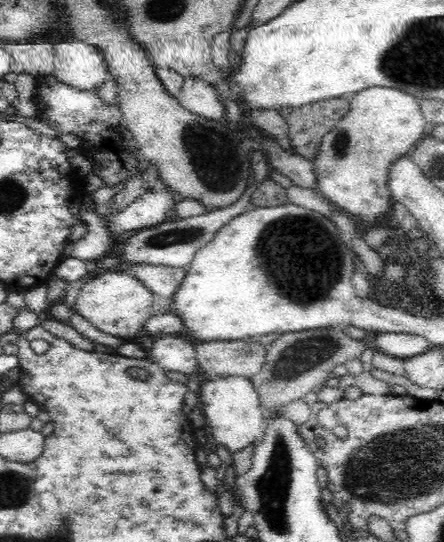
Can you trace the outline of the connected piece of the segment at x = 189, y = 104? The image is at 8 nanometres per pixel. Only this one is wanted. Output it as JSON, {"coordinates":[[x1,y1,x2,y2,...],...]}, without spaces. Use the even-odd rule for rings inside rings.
{"coordinates":[[186,77,179,104,192,114,214,121,227,121,225,104,214,87,196,77]]}

